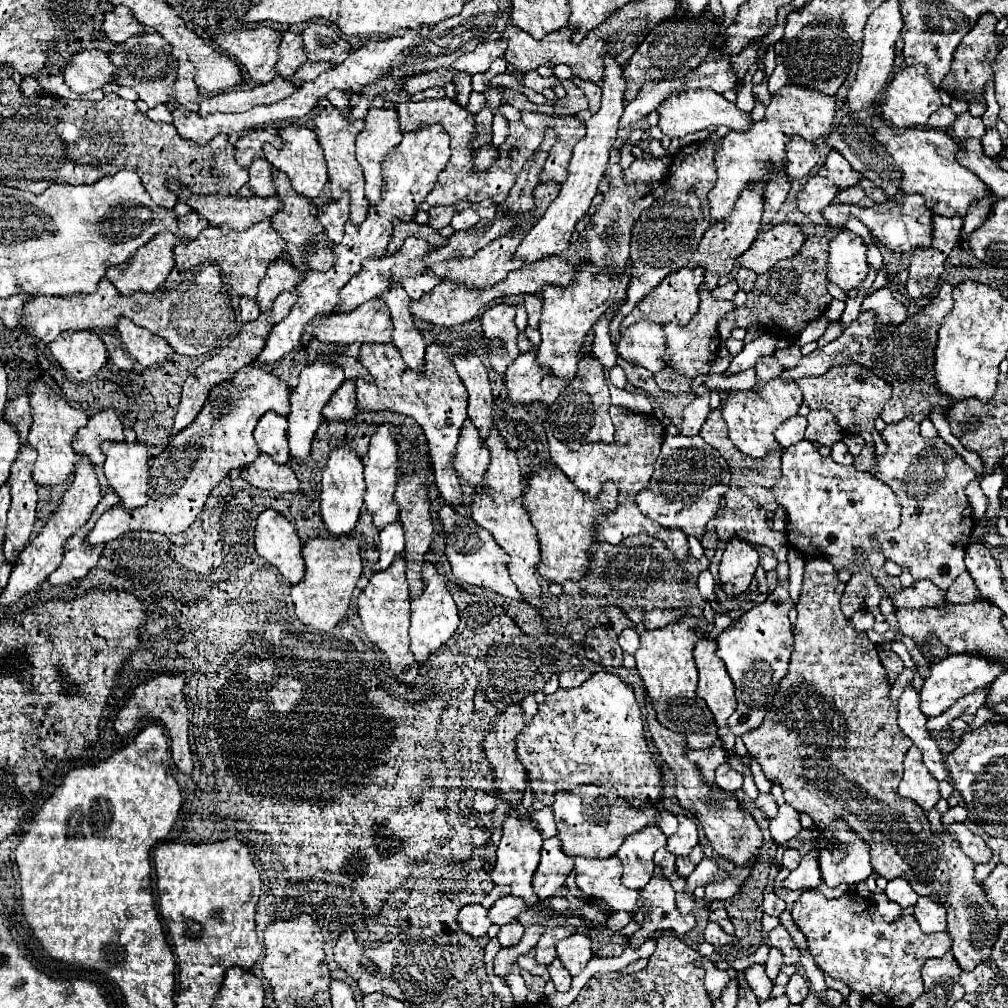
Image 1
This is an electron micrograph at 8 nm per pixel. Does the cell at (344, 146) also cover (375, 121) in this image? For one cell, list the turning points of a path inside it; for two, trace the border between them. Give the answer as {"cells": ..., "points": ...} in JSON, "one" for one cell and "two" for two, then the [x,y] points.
{"cells":"two","points":[[364,126],[362,132],[356,136],[355,155],[363,170],[365,193],[371,204]]}

